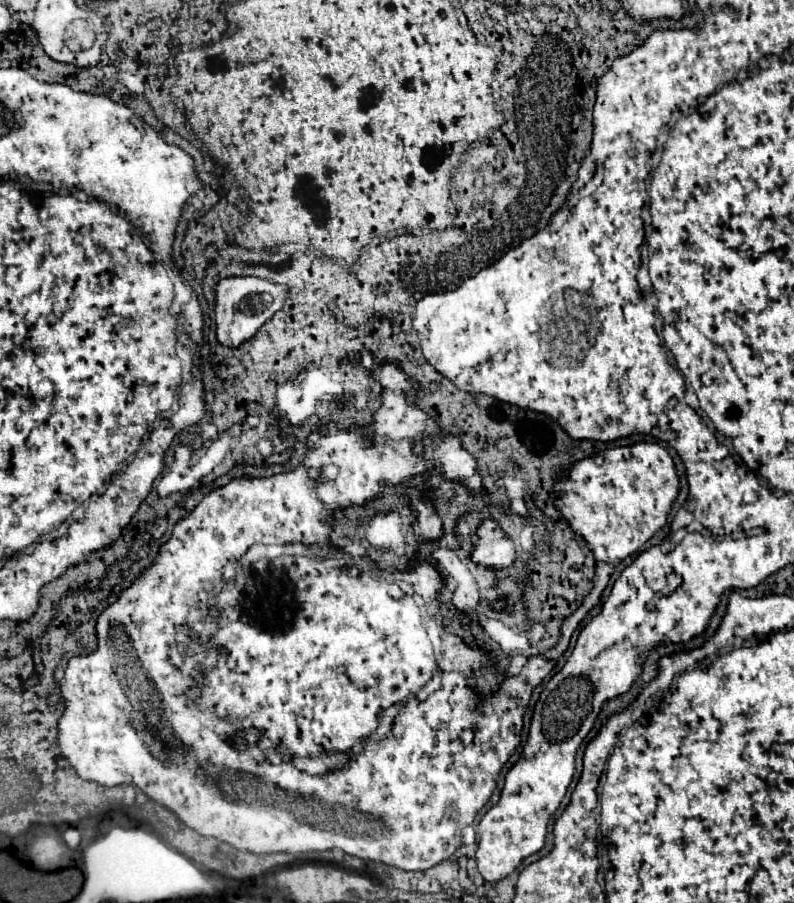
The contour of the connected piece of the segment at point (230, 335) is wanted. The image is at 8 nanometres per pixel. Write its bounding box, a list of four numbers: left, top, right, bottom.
[214,276,286,348]

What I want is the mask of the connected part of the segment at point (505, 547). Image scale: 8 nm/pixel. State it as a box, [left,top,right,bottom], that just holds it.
[470,520,516,568]

